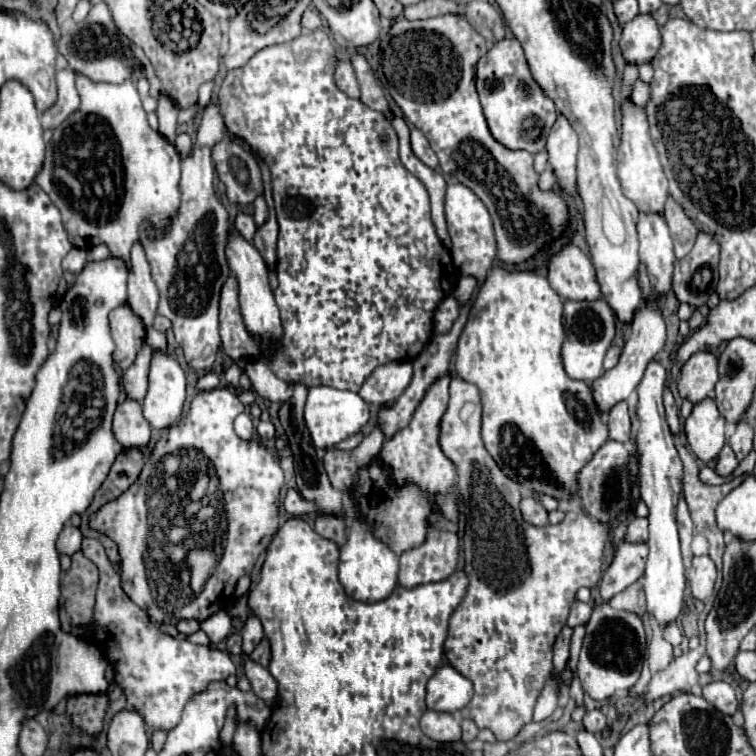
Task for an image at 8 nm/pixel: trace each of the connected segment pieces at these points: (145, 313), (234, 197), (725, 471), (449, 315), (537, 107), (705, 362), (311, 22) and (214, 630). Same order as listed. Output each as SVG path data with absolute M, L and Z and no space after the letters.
M135 242L131 248L131 270L127 282L127 306L141 318L145 328L151 328L153 318L157 314L159 290L151 278L149 262L143 254L143 246Z
M223 138L215 144L213 162L219 180L227 186L227 198L239 206L249 206L263 192L257 160L237 142Z
M725 444L725 446L723 446L723 450L721 450L721 452L719 452L719 456L717 456L715 472L717 472L719 476L729 476L737 466L739 466L739 462L737 462L737 458L735 458L735 454L733 454L731 446L729 446L729 444Z
M447 296L447 298L439 304L439 308L437 308L437 312L435 312L433 330L435 330L437 334L447 334L447 332L451 330L453 322L457 320L457 316L459 316L459 302L457 302L455 296Z
M501 40L479 60L475 84L489 132L499 144L509 150L527 150L531 154L545 150L557 110L551 98L543 94L543 88L533 80L519 40Z
M701 350L695 352L679 372L677 388L679 396L695 402L701 402L703 398L713 394L713 388L719 380L719 370L717 370L717 358L713 352Z
M307 10L305 14L303 14L303 28L305 30L309 30L309 32L313 32L313 30L317 30L321 26L321 16L319 16L319 12L315 12L315 10Z
M217 612L211 618L207 618L207 624L201 624L201 630L207 634L211 646L217 646L221 640L227 638L227 634L231 634L231 620L227 612Z

